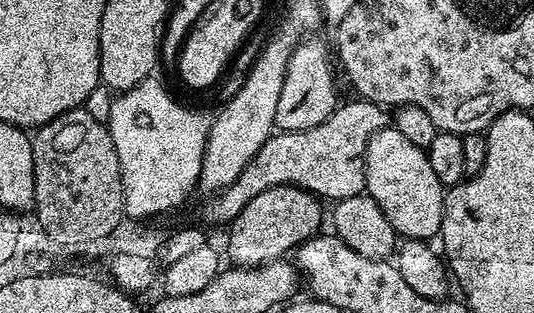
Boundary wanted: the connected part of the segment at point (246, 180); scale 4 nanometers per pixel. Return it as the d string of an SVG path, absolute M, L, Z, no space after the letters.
M353 99L347 104L346 101L339 103L334 112L328 114L328 118L324 118L324 122L320 122L320 126L312 126L308 130L296 130L295 132L278 130L270 135L262 143L260 150L256 150L256 154L248 162L248 166L244 166L242 173L226 188L213 193L207 199L210 201L206 204L206 212L210 215L211 222L222 224L222 226L229 225L230 221L236 218L236 214L240 214L240 210L244 210L244 206L248 202L252 202L252 198L256 194L277 184L296 184L299 188L313 192L319 198L325 198L327 201L330 199L330 202L363 195L367 191L366 146L374 132L380 131L381 128L385 128L391 123L392 116L383 105L373 104L371 100Z

